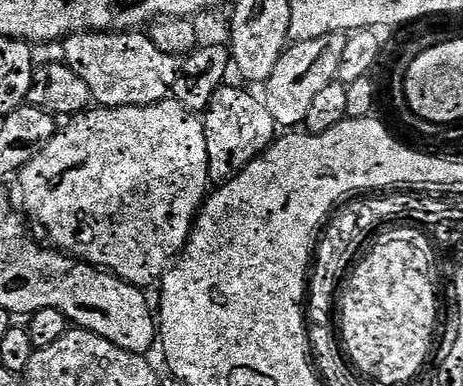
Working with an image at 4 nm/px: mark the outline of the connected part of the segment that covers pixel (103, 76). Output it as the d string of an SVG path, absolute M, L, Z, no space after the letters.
M78 31L64 40L63 62L86 82L92 102L101 107L146 107L170 98L179 63L161 52L148 34L132 31Z

